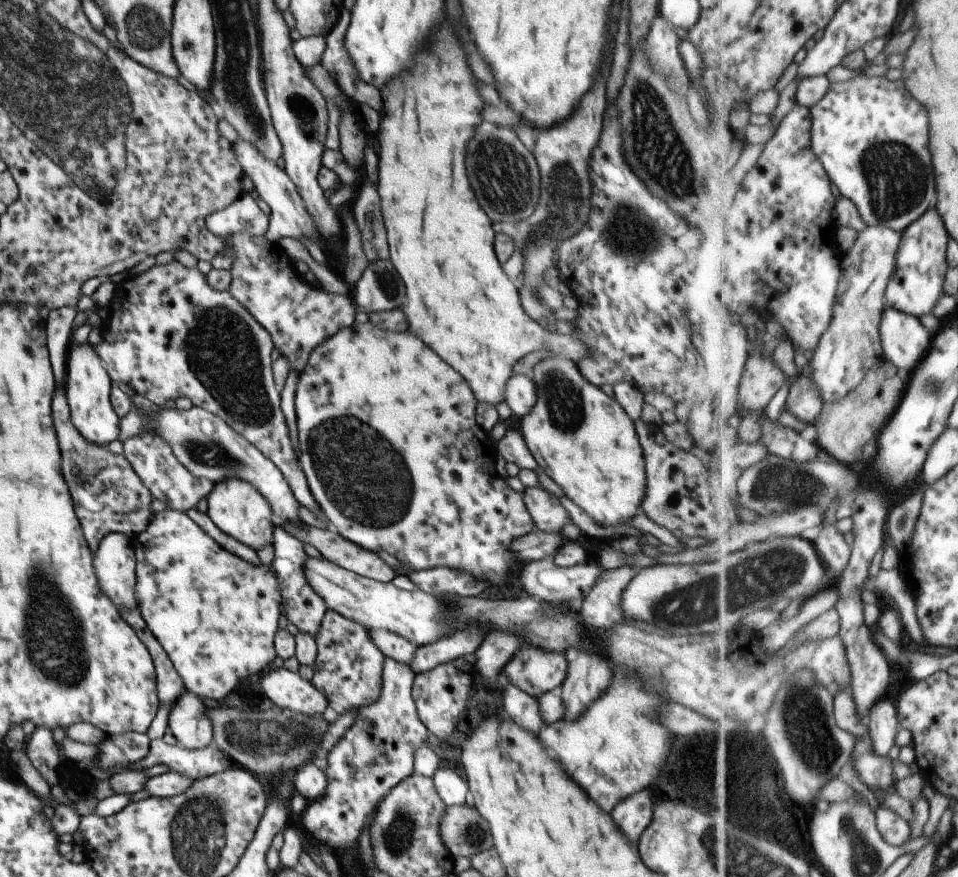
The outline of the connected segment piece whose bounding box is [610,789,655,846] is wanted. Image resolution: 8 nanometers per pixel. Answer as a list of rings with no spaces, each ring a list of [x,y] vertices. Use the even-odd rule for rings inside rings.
[[[640,790],[632,796],[628,796],[610,812],[614,824],[620,828],[620,832],[628,838],[632,846],[638,844],[638,838],[650,824],[652,806],[655,803],[650,798],[648,790]]]

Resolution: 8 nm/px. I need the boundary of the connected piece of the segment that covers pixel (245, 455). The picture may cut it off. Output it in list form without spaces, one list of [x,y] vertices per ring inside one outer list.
[[[132,406],[132,410],[120,418],[118,439],[123,442],[132,436],[144,434],[146,430],[154,430],[172,448],[176,460],[181,462],[192,476],[205,478],[213,483],[230,480],[233,477],[246,480],[266,498],[276,522],[281,524],[290,522],[296,526],[304,526],[298,516],[300,504],[294,498],[280,469],[265,454],[250,444],[250,441],[230,428],[219,416],[194,406],[188,410],[160,406],[156,416],[144,416],[136,406]]]

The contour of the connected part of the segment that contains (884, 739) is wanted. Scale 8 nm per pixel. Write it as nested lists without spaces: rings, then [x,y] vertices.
[[[882,700],[876,704],[876,710],[868,714],[870,730],[874,736],[876,752],[880,756],[890,756],[890,752],[896,746],[896,738],[901,729],[899,708],[896,708],[894,702]]]

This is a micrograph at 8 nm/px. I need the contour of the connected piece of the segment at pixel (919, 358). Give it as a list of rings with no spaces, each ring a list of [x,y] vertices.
[[[887,307],[882,320],[882,342],[887,358],[909,376],[928,358],[934,334],[914,314]]]

